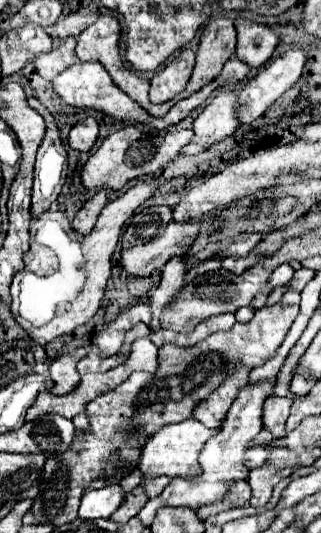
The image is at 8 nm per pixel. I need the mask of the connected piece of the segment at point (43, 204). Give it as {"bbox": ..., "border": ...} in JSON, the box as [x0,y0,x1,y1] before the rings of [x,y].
{"bbox":[28,98,66,216],"border":[[[28,98],[28,104],[46,120],[46,134],[38,148],[36,166],[34,166],[34,190],[32,190],[32,216],[42,214],[50,208],[50,204],[58,198],[64,172],[66,172],[66,148],[60,138],[60,130],[54,122],[54,116],[46,106],[38,102],[38,98]]]}

